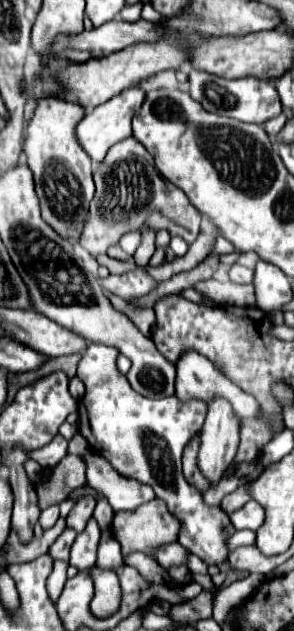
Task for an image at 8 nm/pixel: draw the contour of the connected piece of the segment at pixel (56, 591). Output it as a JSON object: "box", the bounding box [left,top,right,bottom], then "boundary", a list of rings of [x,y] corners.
{"box":[47,560,68,602],"boundary":[[[60,560],[54,561],[53,572],[51,572],[49,580],[47,580],[47,590],[49,590],[49,596],[53,598],[53,602],[59,598],[59,594],[61,594],[64,588],[67,580],[67,568],[68,563],[65,564],[65,562],[61,562]]]}

